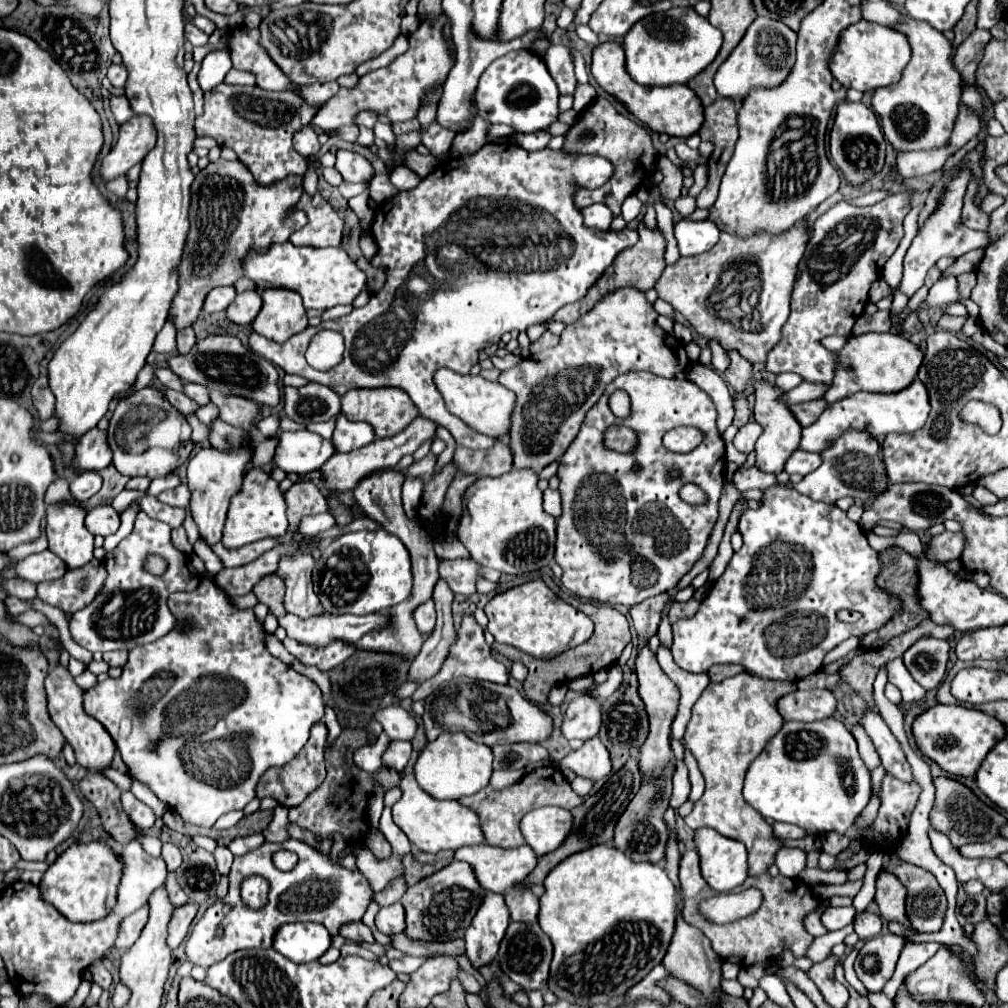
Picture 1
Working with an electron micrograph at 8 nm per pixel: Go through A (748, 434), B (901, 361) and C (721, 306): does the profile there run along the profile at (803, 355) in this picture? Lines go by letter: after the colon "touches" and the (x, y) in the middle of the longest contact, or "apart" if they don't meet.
A: apart
B: touches (836, 368)
C: touches (790, 299)

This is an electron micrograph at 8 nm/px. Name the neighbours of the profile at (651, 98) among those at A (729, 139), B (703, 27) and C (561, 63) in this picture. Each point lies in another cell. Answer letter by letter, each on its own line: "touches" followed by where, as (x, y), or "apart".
A: touches (704, 119)
B: touches (638, 82)
C: apart

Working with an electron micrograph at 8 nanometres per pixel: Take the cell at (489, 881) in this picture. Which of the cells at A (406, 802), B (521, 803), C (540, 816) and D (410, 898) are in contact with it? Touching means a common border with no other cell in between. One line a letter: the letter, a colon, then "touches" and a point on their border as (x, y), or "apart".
A: touches (468, 845)
B: touches (505, 847)
C: touches (532, 849)
D: touches (473, 871)

